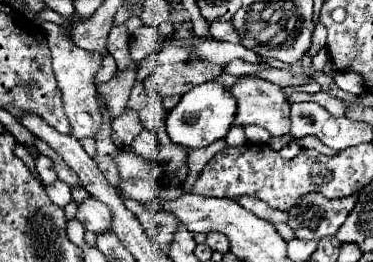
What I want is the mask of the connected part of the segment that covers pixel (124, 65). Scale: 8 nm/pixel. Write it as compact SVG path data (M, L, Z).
M117 25L117 27L113 27L109 31L107 49L115 57L119 71L123 71L123 69L135 69L135 61L129 55L129 33L127 33L125 25Z

